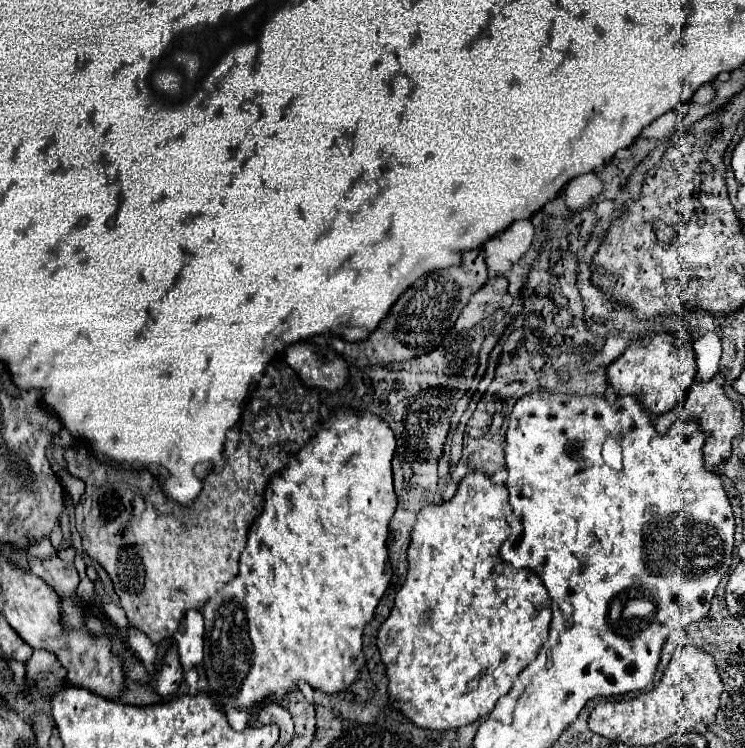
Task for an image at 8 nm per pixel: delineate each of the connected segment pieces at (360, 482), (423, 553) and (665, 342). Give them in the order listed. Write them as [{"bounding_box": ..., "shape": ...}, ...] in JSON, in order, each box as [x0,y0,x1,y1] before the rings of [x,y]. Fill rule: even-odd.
[{"bounding_box":[202,409,398,713],"shape":[[[338,409],[332,413],[328,421],[322,421],[318,435],[300,447],[300,451],[288,461],[288,467],[270,481],[266,489],[264,509],[256,517],[248,533],[246,549],[240,555],[240,573],[228,585],[224,585],[224,589],[216,597],[208,601],[202,613],[206,621],[206,633],[204,633],[206,679],[224,713],[242,711],[242,709],[252,711],[256,705],[260,705],[264,699],[272,695],[288,695],[296,691],[300,681],[308,683],[312,689],[320,689],[328,695],[334,695],[352,687],[352,681],[360,677],[360,669],[366,665],[366,653],[362,645],[364,627],[374,619],[374,609],[382,599],[384,591],[390,587],[390,579],[392,579],[392,563],[390,563],[386,539],[388,539],[388,525],[398,505],[398,497],[394,493],[394,483],[392,483],[392,467],[390,467],[394,447],[396,447],[394,433],[384,421],[380,421],[380,417],[368,411],[358,413],[352,409]]]},{"bounding_box":[378,471,552,729],"shape":[[[472,471],[468,473],[460,483],[458,491],[450,501],[442,503],[430,503],[426,505],[416,519],[416,525],[412,527],[410,535],[410,547],[408,547],[408,575],[400,591],[396,593],[394,607],[390,611],[390,617],[382,623],[378,631],[378,647],[382,653],[382,661],[388,667],[388,693],[392,699],[398,701],[400,711],[418,727],[424,729],[456,729],[462,725],[468,725],[476,721],[478,717],[488,715],[498,697],[506,695],[514,683],[514,679],[522,673],[524,667],[530,665],[530,661],[536,659],[540,647],[548,639],[548,629],[550,629],[550,619],[552,619],[552,609],[550,609],[550,597],[548,591],[544,589],[544,583],[536,573],[530,569],[520,569],[520,571],[506,571],[506,565],[500,557],[500,545],[508,537],[508,513],[512,513],[512,507],[508,507],[508,489],[506,485],[496,485],[492,477],[488,477],[482,471]]]},{"bounding_box":[606,333,698,415],"shape":[[[650,333],[646,337],[640,337],[638,341],[632,341],[626,347],[626,351],[606,369],[606,373],[608,373],[608,383],[614,385],[616,395],[632,393],[642,401],[642,405],[650,413],[660,415],[670,411],[678,403],[678,399],[690,389],[690,385],[696,379],[698,367],[692,343],[676,347],[674,335]]]}]

